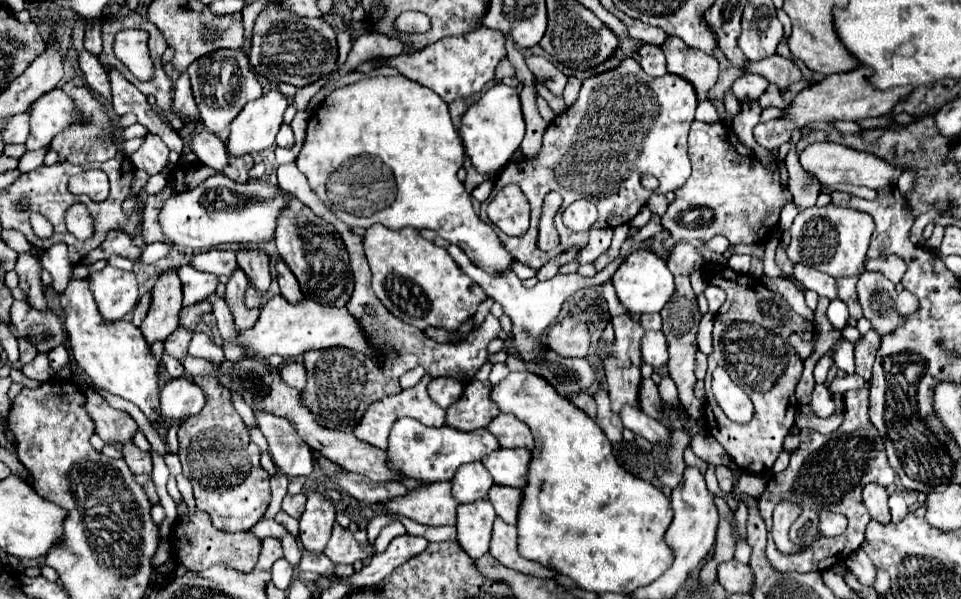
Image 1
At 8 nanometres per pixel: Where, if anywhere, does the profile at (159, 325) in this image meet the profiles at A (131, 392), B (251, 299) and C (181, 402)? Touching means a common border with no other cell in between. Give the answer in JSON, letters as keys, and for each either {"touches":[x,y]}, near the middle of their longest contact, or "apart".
{"A":{"touches":[143,337]},"B":"apart","C":"apart"}

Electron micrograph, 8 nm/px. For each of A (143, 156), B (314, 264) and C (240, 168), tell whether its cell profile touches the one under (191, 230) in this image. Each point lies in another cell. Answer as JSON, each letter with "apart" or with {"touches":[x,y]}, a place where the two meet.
{"A":"apart","B":{"touches":[277,215]},"C":{"touches":[233,179]}}

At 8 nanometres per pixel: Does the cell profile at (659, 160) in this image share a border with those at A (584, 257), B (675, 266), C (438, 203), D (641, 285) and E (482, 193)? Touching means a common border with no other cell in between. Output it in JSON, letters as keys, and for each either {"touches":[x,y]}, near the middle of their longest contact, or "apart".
{"A":{"touches":[602,228]},"B":"apart","C":{"touches":[505,247]},"D":"apart","E":{"touches":[493,187]}}

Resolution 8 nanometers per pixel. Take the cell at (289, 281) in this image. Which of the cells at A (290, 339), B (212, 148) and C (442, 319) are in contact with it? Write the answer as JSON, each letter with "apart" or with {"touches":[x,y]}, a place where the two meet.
{"A":{"touches":[289,301]},"B":"apart","C":"apart"}

